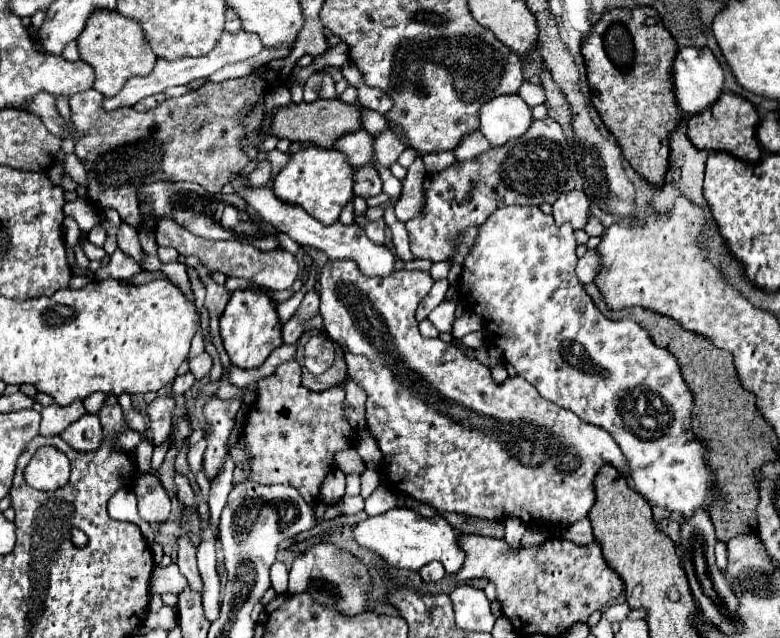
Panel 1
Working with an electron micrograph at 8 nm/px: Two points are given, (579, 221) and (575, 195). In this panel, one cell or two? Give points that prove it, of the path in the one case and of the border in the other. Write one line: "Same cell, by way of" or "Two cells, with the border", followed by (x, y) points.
Same cell, by way of (575, 208)

